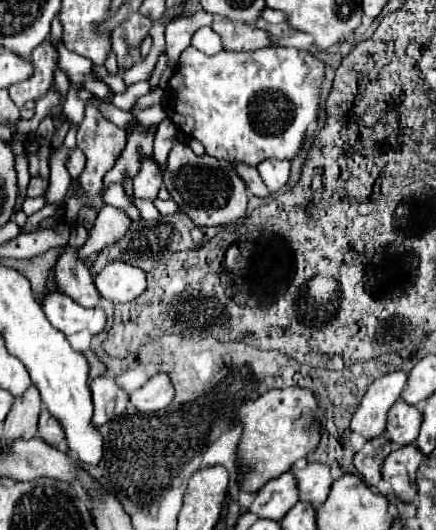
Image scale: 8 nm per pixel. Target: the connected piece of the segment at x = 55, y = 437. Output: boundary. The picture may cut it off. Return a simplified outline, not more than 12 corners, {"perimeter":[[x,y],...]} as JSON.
{"perimeter":[[48,409],[40,413],[38,433],[46,443],[64,441],[62,425]]}

